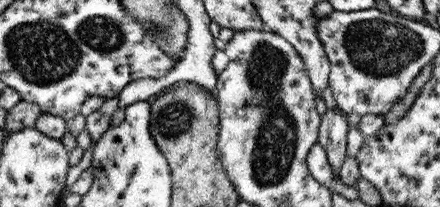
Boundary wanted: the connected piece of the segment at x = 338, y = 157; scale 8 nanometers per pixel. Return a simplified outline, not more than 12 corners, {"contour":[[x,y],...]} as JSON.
{"contour":[[341,109],[320,116],[317,144],[339,177],[348,126]]}

